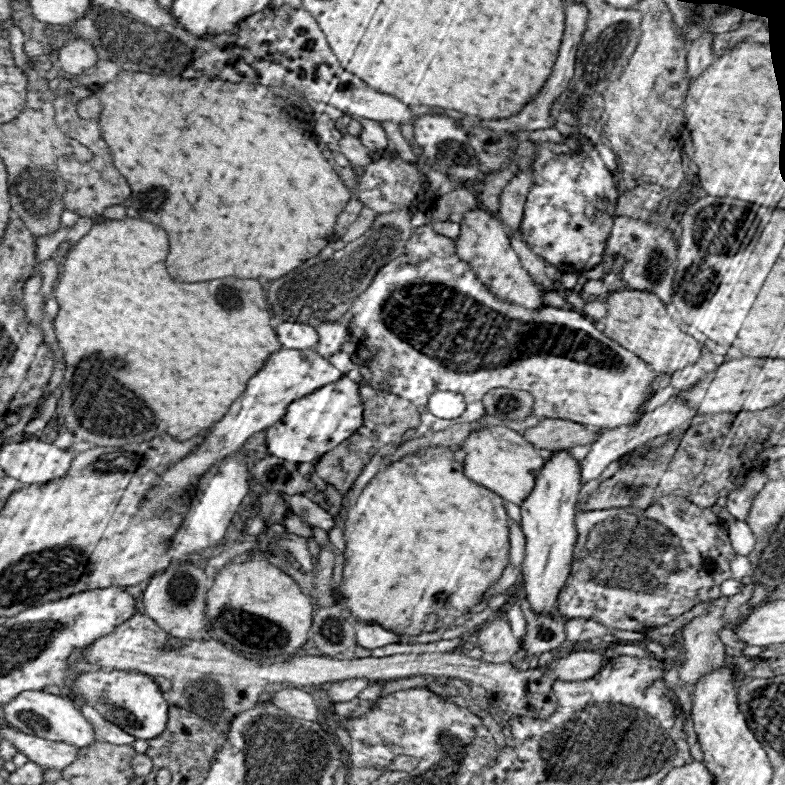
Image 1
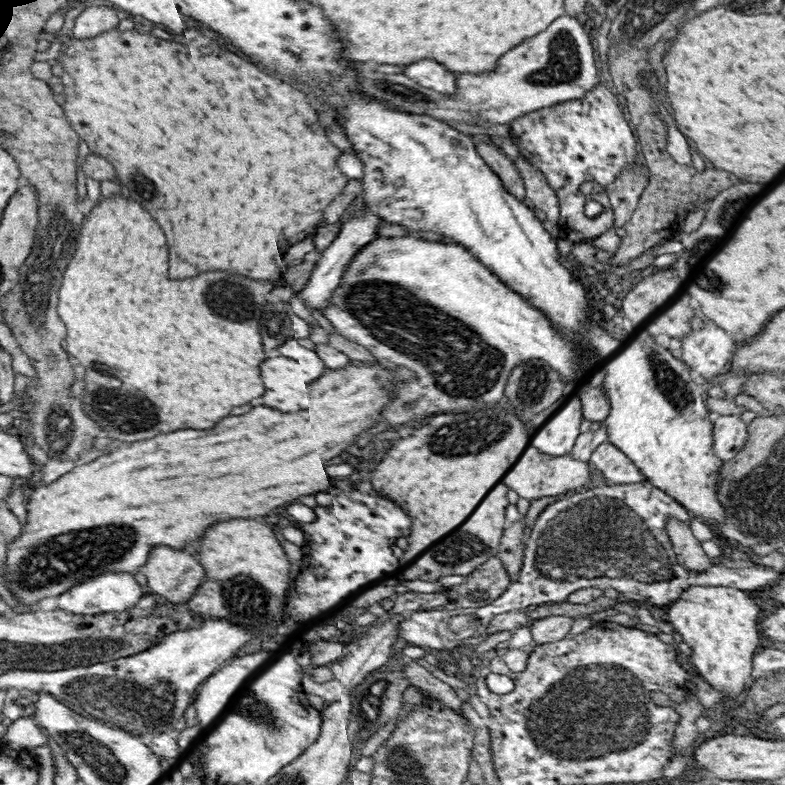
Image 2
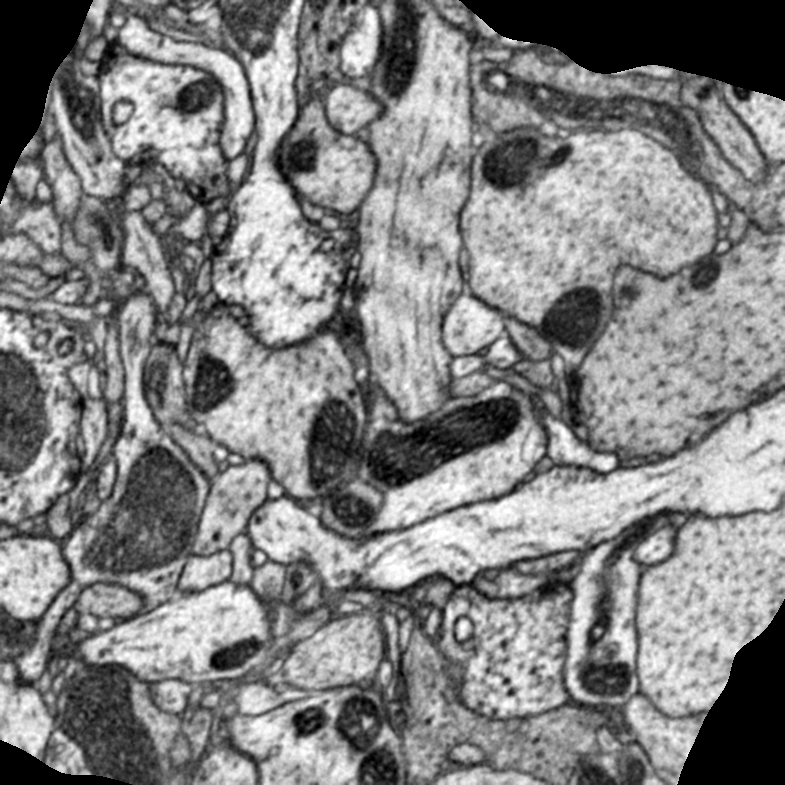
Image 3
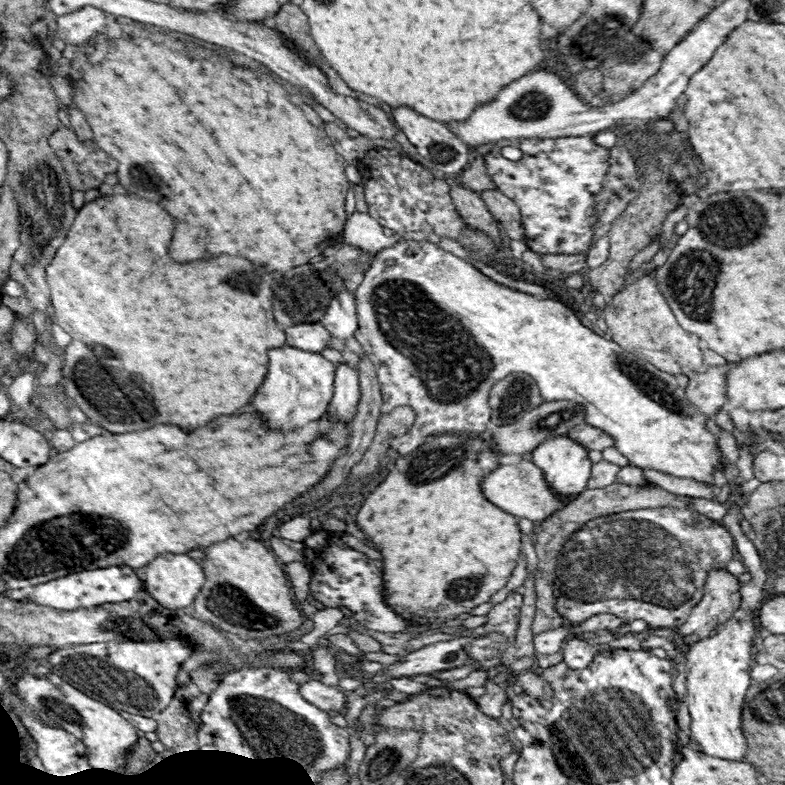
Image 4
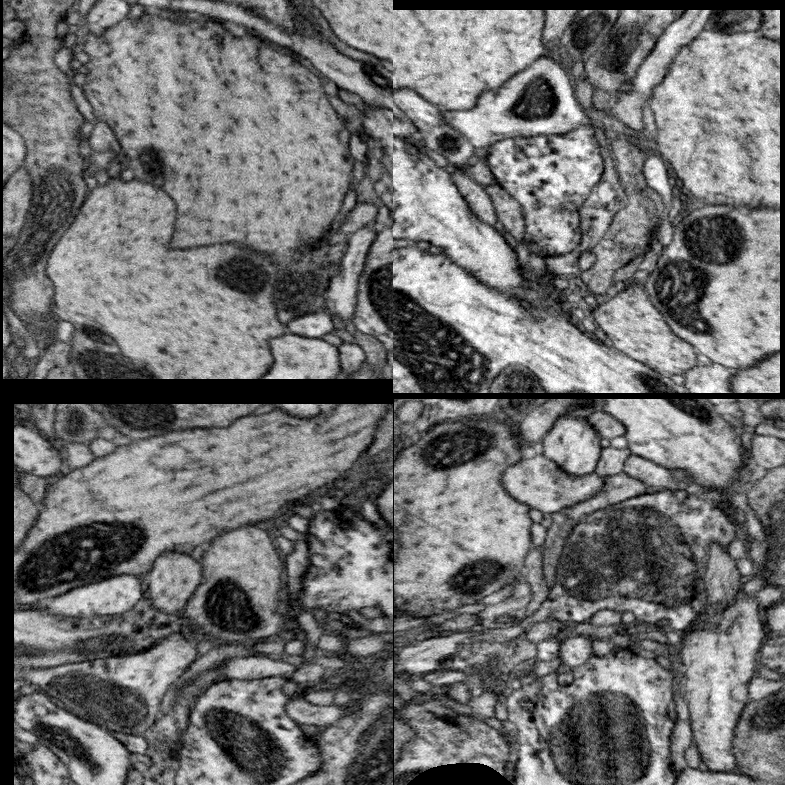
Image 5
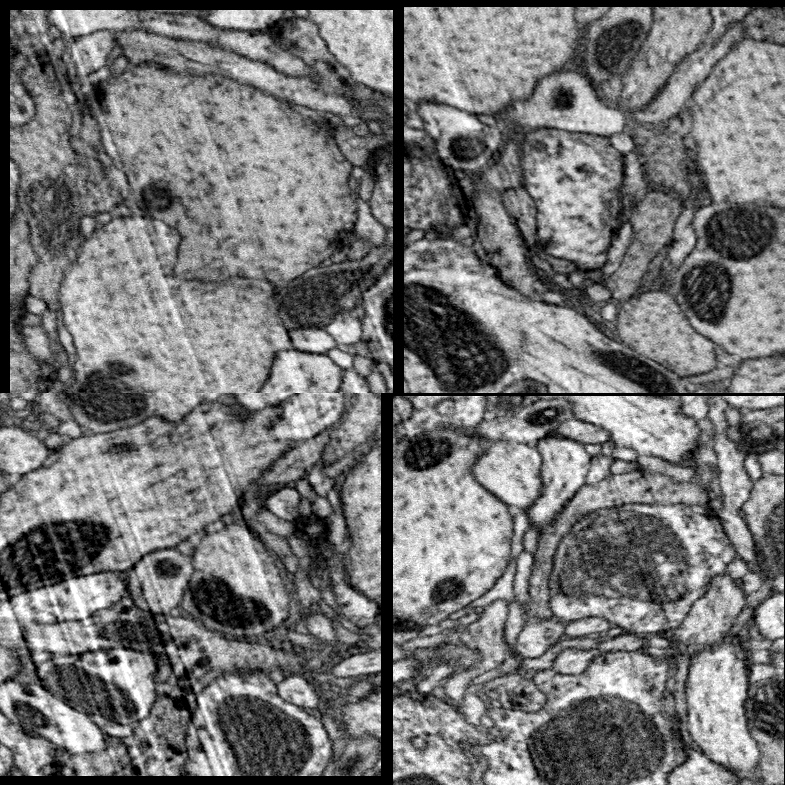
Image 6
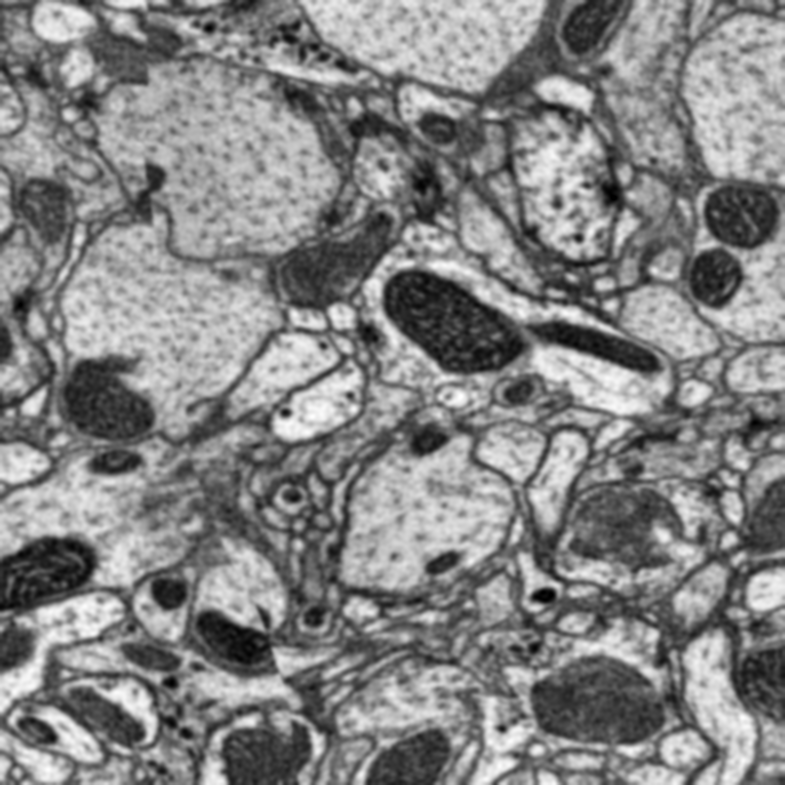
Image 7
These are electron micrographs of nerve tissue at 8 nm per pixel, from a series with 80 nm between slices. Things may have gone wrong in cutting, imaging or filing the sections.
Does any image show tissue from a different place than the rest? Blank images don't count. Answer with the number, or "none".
none

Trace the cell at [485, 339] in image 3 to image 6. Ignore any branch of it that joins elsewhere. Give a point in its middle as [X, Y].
[301, 382]

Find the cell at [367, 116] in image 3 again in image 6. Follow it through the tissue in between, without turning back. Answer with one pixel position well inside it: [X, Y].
[156, 583]

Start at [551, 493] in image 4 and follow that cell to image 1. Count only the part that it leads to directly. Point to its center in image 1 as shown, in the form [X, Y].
[496, 458]

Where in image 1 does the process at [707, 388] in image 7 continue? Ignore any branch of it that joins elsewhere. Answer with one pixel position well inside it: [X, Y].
[614, 443]

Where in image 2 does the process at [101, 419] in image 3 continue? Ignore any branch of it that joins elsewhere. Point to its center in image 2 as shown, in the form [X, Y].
[551, 629]

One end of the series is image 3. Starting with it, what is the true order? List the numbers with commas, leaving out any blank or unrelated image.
3, 2, 5, 4, 6, 7, 1

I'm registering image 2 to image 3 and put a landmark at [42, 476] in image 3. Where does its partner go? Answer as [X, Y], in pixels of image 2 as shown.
[624, 647]

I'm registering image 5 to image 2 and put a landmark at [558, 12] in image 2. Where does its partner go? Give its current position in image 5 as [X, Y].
[531, 49]

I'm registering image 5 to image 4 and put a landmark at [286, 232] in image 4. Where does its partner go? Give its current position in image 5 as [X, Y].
[285, 224]

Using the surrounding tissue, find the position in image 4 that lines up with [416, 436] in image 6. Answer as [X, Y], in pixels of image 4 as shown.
[417, 453]

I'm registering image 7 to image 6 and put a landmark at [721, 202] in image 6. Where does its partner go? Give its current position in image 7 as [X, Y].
[719, 179]

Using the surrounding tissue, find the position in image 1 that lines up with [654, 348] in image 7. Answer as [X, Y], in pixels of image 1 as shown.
[640, 356]

